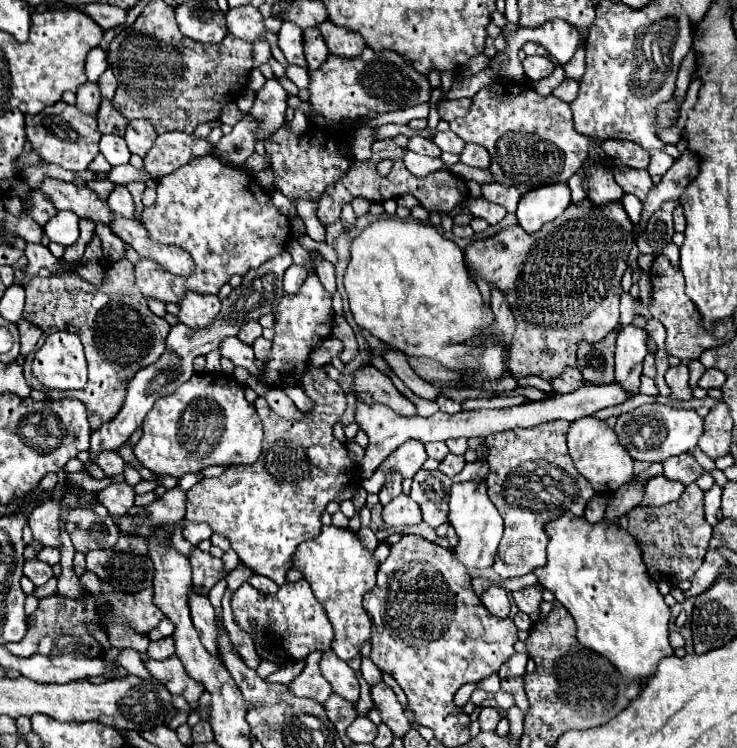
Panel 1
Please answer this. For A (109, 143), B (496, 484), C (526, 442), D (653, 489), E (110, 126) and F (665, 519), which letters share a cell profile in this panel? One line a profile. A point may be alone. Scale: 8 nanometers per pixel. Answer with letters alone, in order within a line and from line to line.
A
B C
D
E
F

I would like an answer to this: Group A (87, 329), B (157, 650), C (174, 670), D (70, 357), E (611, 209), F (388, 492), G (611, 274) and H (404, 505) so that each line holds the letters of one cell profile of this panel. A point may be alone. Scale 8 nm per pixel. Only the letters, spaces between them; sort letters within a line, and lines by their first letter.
A
B
C
D
E G
F
H

